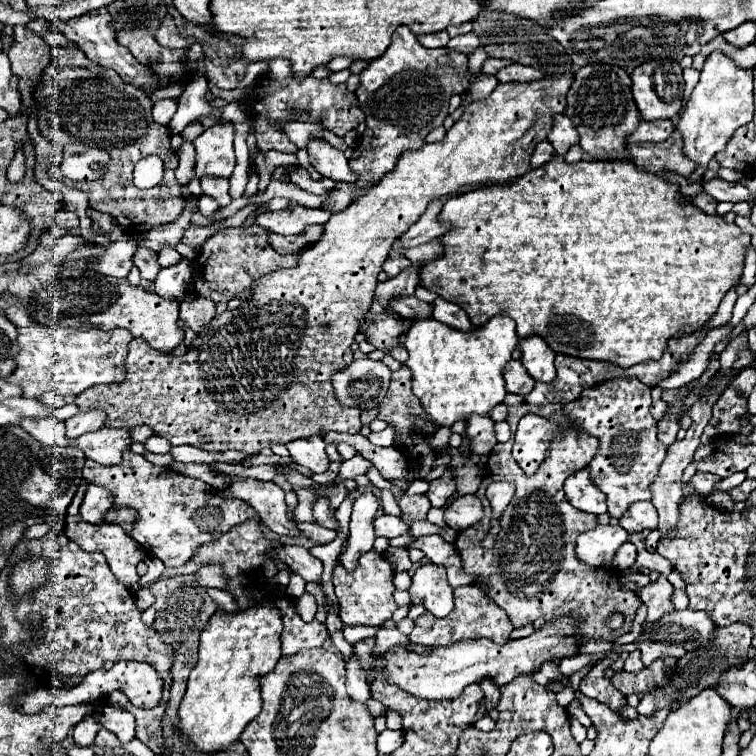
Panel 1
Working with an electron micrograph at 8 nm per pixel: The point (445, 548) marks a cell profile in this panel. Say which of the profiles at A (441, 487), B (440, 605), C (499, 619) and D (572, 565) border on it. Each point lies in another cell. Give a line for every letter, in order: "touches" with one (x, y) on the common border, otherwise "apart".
A: apart
B: touches (446, 573)
C: touches (464, 585)
D: touches (462, 564)

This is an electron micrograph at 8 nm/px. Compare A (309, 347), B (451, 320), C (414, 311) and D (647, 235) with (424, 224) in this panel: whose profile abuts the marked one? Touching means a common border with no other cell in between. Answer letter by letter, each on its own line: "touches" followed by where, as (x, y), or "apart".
A: touches (419, 217)
B: apart
C: apart
D: touches (443, 222)

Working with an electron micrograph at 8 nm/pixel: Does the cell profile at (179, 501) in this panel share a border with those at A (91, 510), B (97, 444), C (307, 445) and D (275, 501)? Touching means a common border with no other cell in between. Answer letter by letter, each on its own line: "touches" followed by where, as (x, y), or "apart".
A: touches (106, 489)
B: touches (107, 464)
C: apart
D: touches (234, 498)

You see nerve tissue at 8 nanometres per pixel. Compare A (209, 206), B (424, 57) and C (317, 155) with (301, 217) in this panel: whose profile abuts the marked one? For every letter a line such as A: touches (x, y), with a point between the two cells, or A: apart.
A: apart
B: touches (326, 210)
C: apart

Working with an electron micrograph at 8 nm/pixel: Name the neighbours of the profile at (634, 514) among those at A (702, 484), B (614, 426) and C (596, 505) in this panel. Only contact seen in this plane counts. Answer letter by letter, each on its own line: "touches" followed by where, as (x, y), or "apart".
A: apart
B: touches (633, 503)
C: apart

